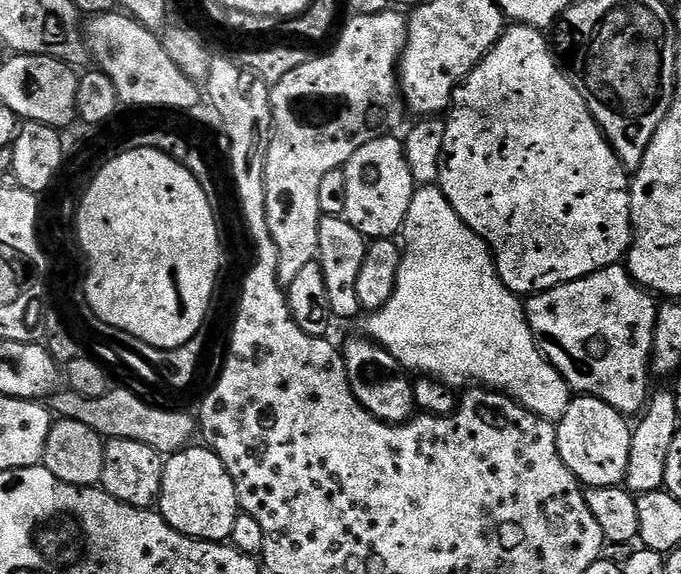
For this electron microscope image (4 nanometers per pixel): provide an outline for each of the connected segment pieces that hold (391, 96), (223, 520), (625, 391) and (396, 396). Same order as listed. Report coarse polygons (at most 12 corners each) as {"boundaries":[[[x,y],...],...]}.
{"boundaries":[[[405,13],[353,15],[271,85],[266,218],[287,285],[318,186],[402,108]],[[218,454],[164,461],[158,511],[175,532],[224,542],[241,515]],[[618,263],[527,297],[573,393],[650,399],[657,297]],[[363,334],[342,344],[354,398],[374,418],[407,424],[413,377]]]}

